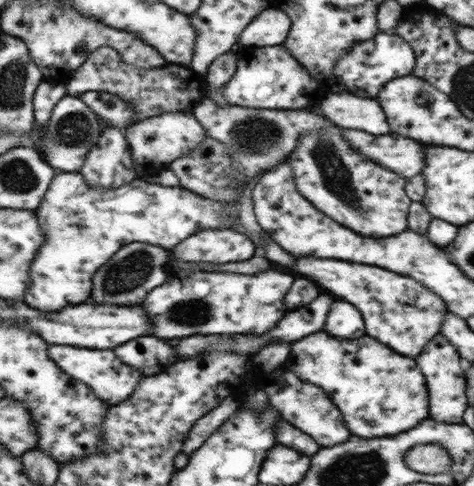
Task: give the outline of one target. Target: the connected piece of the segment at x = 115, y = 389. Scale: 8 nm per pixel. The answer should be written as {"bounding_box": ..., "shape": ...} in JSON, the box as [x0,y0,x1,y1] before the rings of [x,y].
{"bounding_box":[48,344,143,406],"shape":[[[50,344],[48,355],[65,373],[85,383],[97,397],[105,400],[110,406],[129,398],[143,379],[139,371],[123,363],[113,350],[97,351],[97,349],[84,347]]]}

